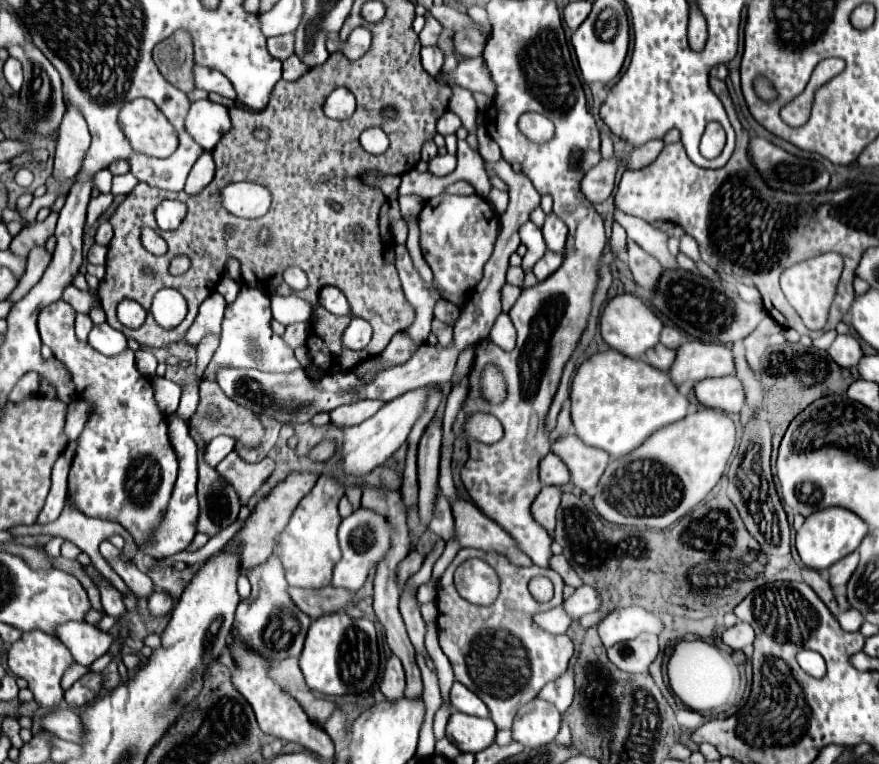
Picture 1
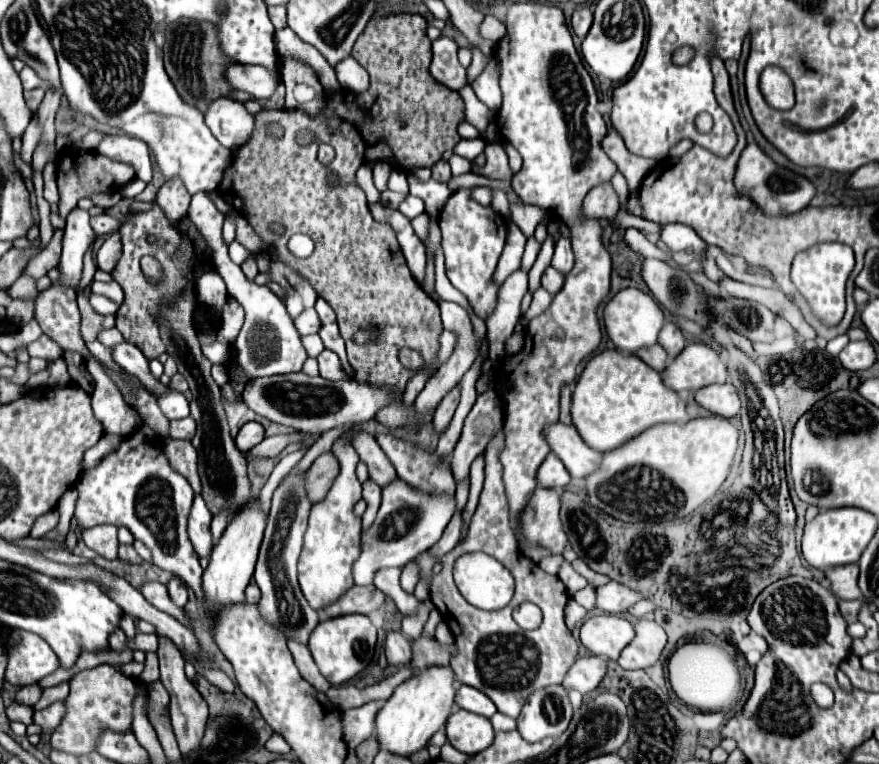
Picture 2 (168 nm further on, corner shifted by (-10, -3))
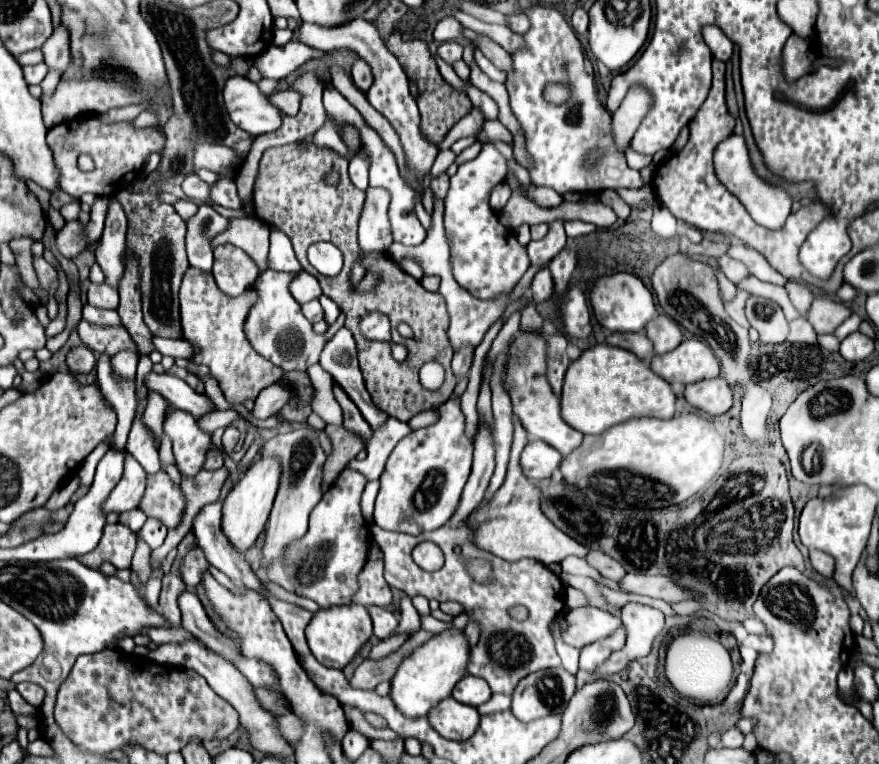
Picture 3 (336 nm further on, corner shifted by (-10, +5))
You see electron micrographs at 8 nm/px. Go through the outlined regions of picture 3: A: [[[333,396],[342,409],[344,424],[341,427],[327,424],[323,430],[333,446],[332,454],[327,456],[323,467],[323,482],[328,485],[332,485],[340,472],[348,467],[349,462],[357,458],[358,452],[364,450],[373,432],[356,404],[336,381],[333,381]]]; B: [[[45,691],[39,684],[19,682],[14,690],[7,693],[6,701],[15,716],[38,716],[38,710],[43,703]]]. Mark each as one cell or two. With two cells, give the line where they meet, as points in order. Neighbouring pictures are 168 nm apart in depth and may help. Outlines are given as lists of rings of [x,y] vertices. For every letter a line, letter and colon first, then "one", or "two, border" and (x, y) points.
A: two, border (342, 425), (354, 431), (366, 441)
B: two, border (15, 688), (31, 705), (38, 709)

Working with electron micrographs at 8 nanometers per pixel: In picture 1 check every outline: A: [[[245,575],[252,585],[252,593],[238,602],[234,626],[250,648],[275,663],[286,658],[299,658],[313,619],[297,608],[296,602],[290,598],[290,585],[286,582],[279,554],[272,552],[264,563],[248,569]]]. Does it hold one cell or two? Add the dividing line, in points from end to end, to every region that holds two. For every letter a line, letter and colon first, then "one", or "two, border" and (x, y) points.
A: one

